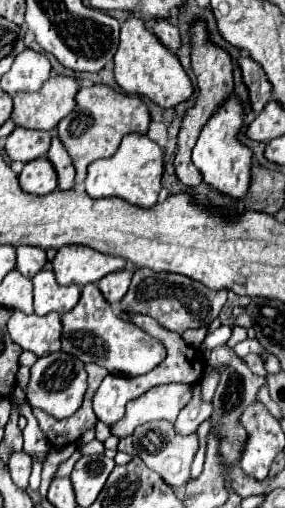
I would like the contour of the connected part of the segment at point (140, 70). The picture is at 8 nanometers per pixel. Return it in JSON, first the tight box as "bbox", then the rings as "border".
{"bbox":[115,17,193,109],"border":[[[131,17],[121,25],[121,43],[115,53],[115,81],[125,93],[149,97],[153,103],[165,109],[177,107],[179,103],[189,101],[193,95],[191,79],[183,71],[179,59],[159,45],[159,39],[147,31],[139,17]]]}

